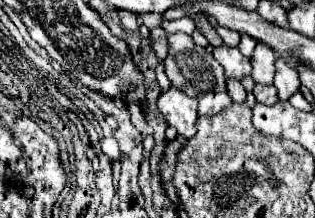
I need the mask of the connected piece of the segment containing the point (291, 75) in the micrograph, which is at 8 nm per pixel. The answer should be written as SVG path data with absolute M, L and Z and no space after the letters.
M283 58L275 60L275 80L273 86L279 92L281 100L289 100L291 94L295 94L299 90L299 74L293 66L289 66Z

